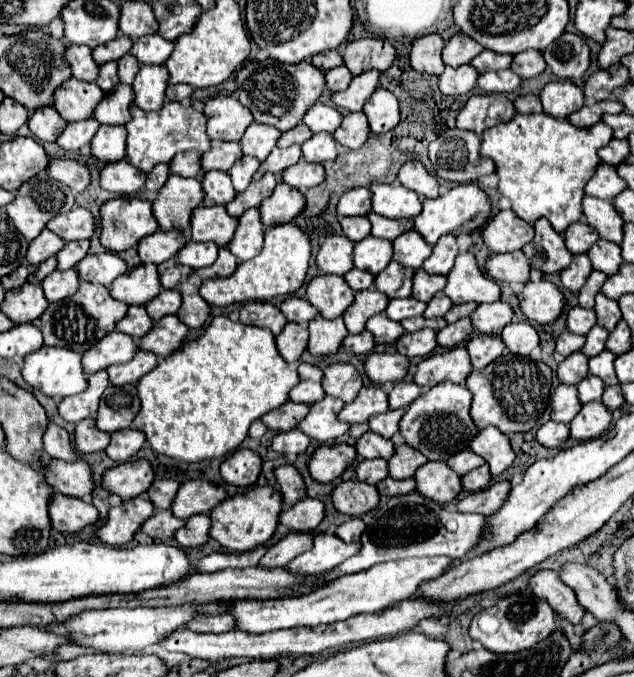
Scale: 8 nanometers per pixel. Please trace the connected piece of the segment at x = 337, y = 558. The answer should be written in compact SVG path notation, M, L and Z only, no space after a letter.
M323 532L315 538L315 544L309 552L303 552L295 560L287 564L287 570L301 576L311 576L317 572L325 572L337 568L343 560L359 554L361 542L343 542L339 536L331 532Z

